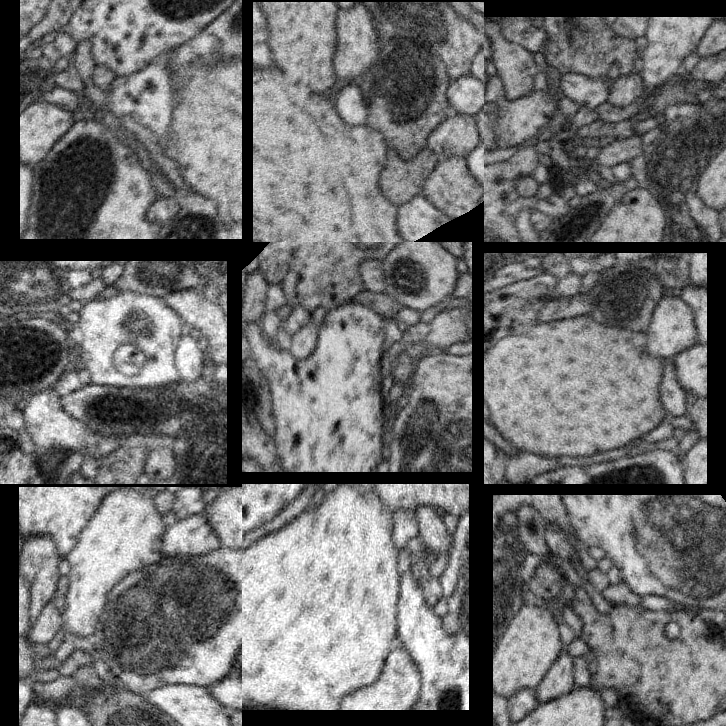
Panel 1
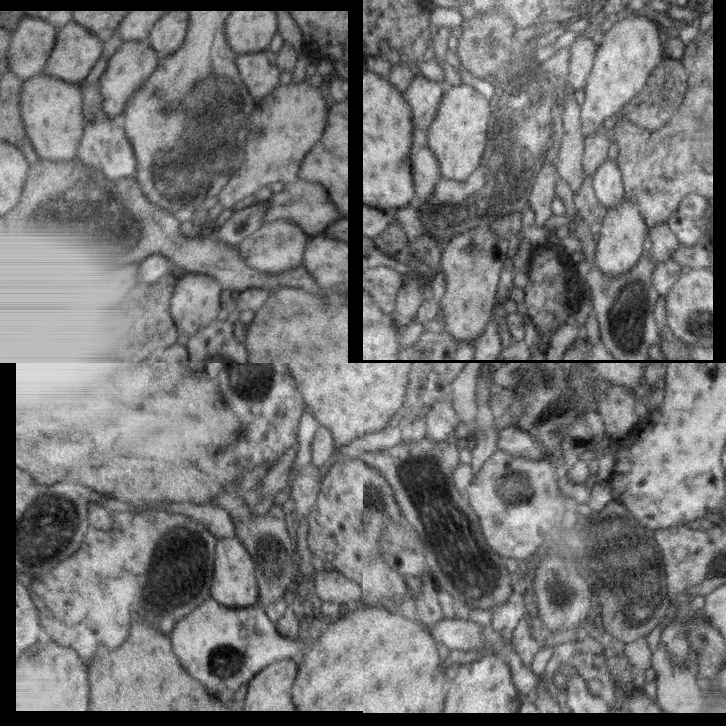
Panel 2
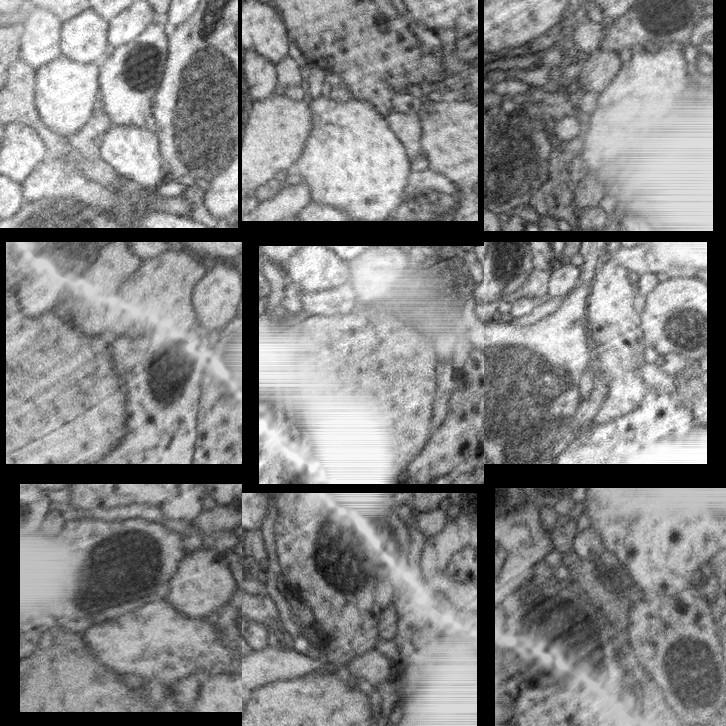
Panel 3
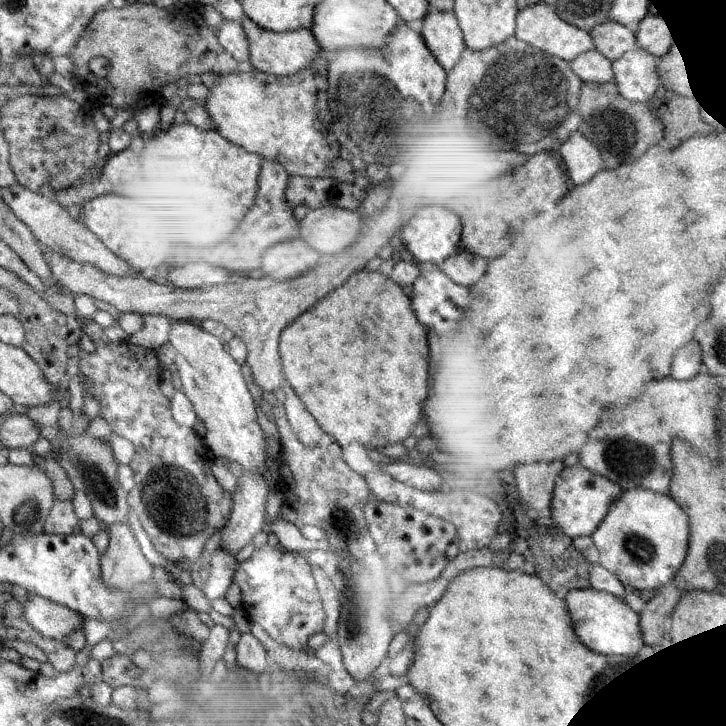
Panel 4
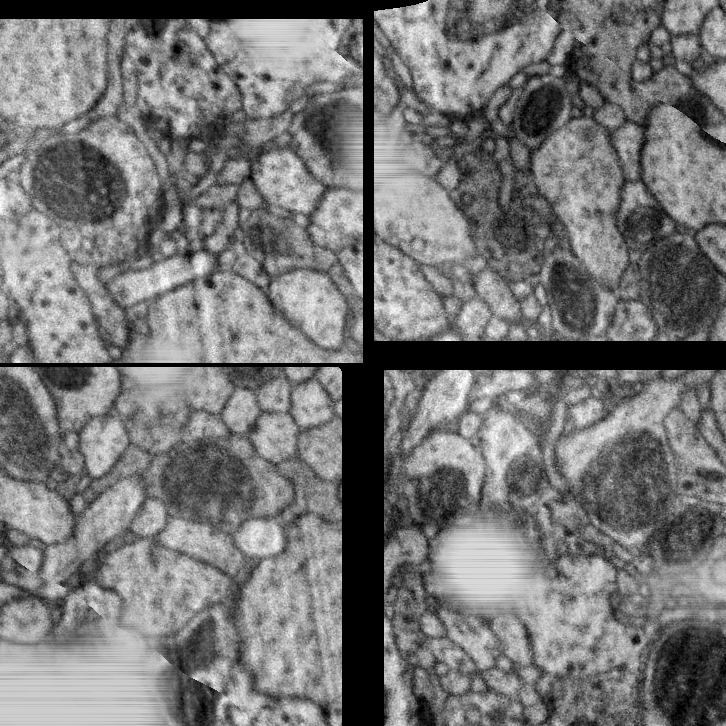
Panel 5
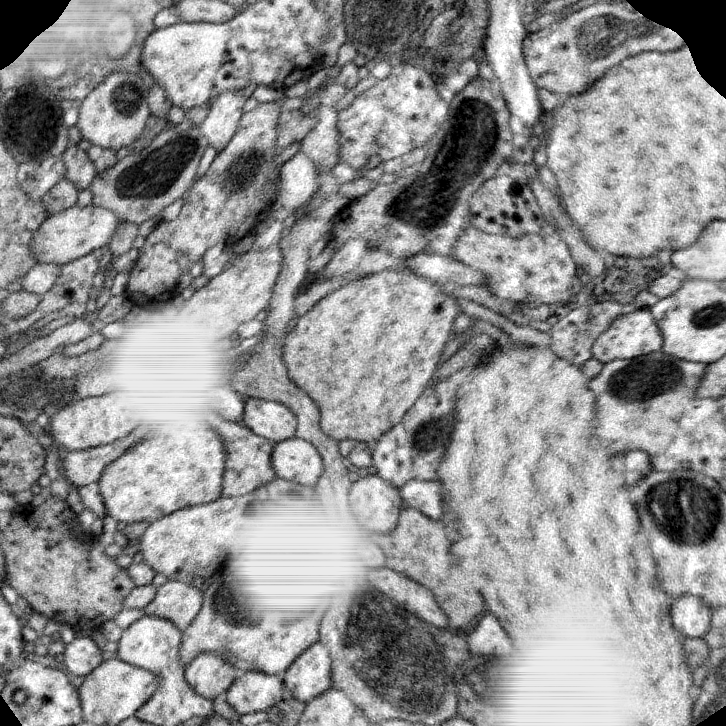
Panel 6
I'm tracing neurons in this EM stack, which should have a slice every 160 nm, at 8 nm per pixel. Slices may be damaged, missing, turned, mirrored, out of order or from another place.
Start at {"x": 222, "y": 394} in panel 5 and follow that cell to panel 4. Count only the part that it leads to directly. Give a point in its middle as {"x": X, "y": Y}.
{"x": 538, "y": 25}

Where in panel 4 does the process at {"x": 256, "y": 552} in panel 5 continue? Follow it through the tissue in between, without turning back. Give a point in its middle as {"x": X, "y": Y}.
{"x": 581, "y": 158}

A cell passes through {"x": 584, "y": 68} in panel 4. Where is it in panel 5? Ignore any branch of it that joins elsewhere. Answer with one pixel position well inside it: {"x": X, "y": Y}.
{"x": 240, "y": 413}

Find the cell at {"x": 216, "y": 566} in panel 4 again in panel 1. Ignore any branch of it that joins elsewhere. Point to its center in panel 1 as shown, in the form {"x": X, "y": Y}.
{"x": 207, "y": 317}

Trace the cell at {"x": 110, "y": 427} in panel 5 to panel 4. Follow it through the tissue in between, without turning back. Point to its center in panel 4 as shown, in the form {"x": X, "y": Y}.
{"x": 441, "y": 30}

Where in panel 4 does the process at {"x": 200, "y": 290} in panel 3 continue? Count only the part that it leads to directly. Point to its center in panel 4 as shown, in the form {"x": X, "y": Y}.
{"x": 433, "y": 235}

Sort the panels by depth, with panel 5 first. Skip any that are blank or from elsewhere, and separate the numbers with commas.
5, 3, 1, 2, 6, 4

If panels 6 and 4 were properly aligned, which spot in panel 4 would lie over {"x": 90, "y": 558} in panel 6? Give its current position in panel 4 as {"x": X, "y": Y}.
{"x": 181, "y": 75}

